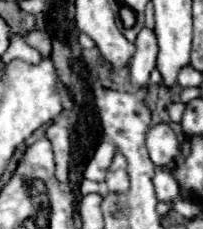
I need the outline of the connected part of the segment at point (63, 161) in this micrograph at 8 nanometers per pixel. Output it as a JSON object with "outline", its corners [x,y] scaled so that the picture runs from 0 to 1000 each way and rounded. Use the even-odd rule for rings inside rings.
{"outline":[[[261,533],[222,594],[256,633],[271,699],[271,769],[296,795],[340,795],[345,607],[330,559]]]}

